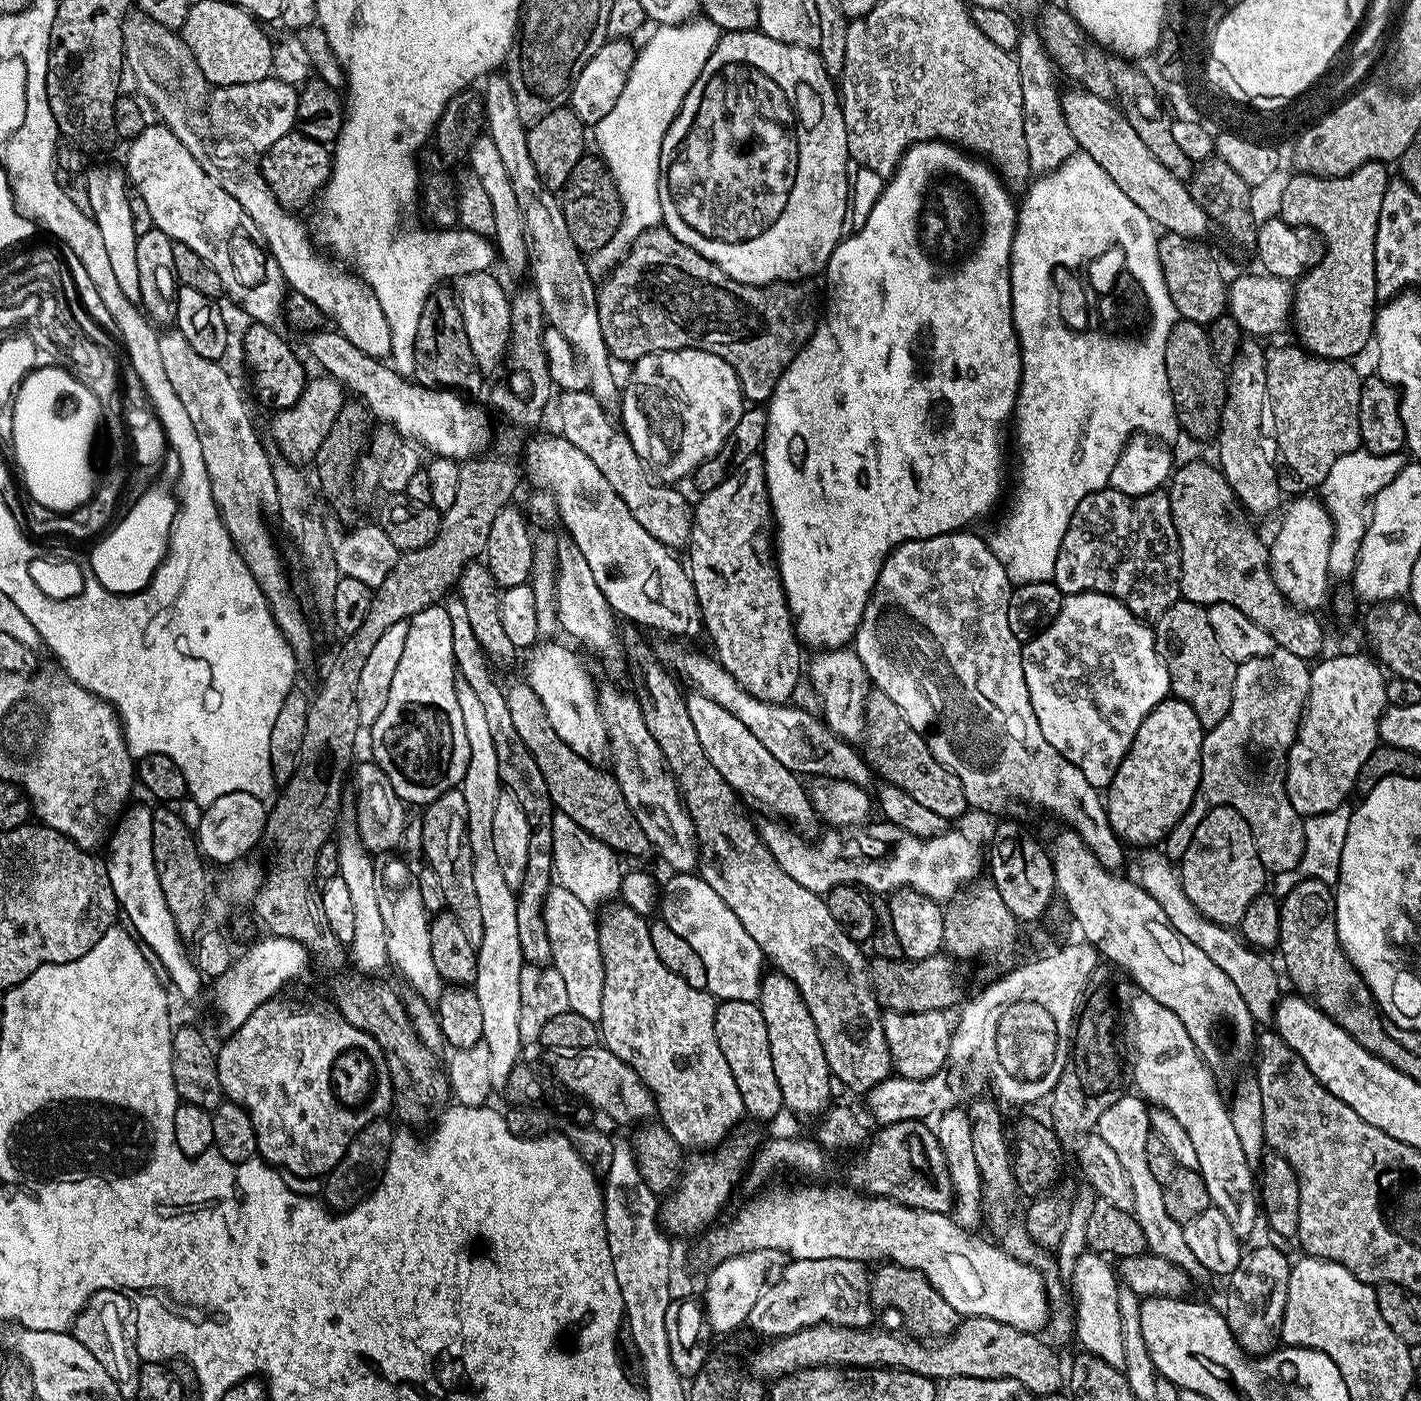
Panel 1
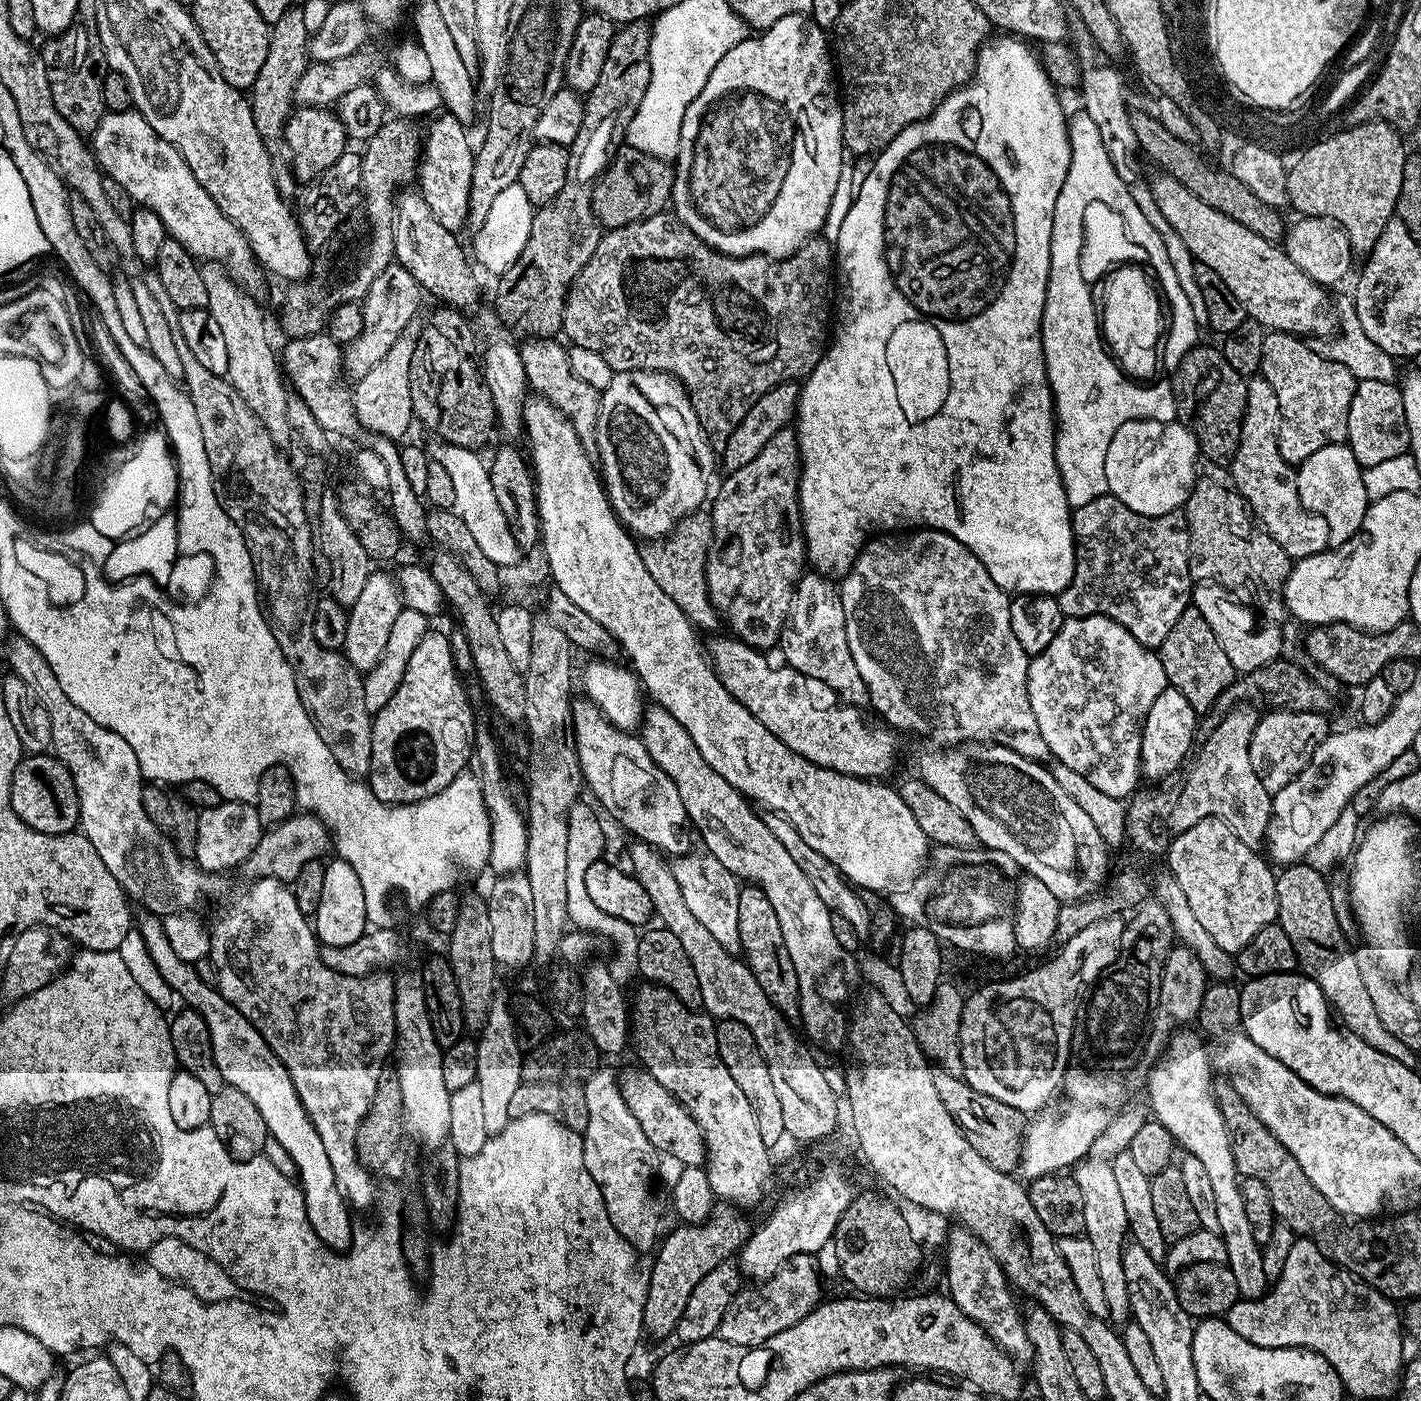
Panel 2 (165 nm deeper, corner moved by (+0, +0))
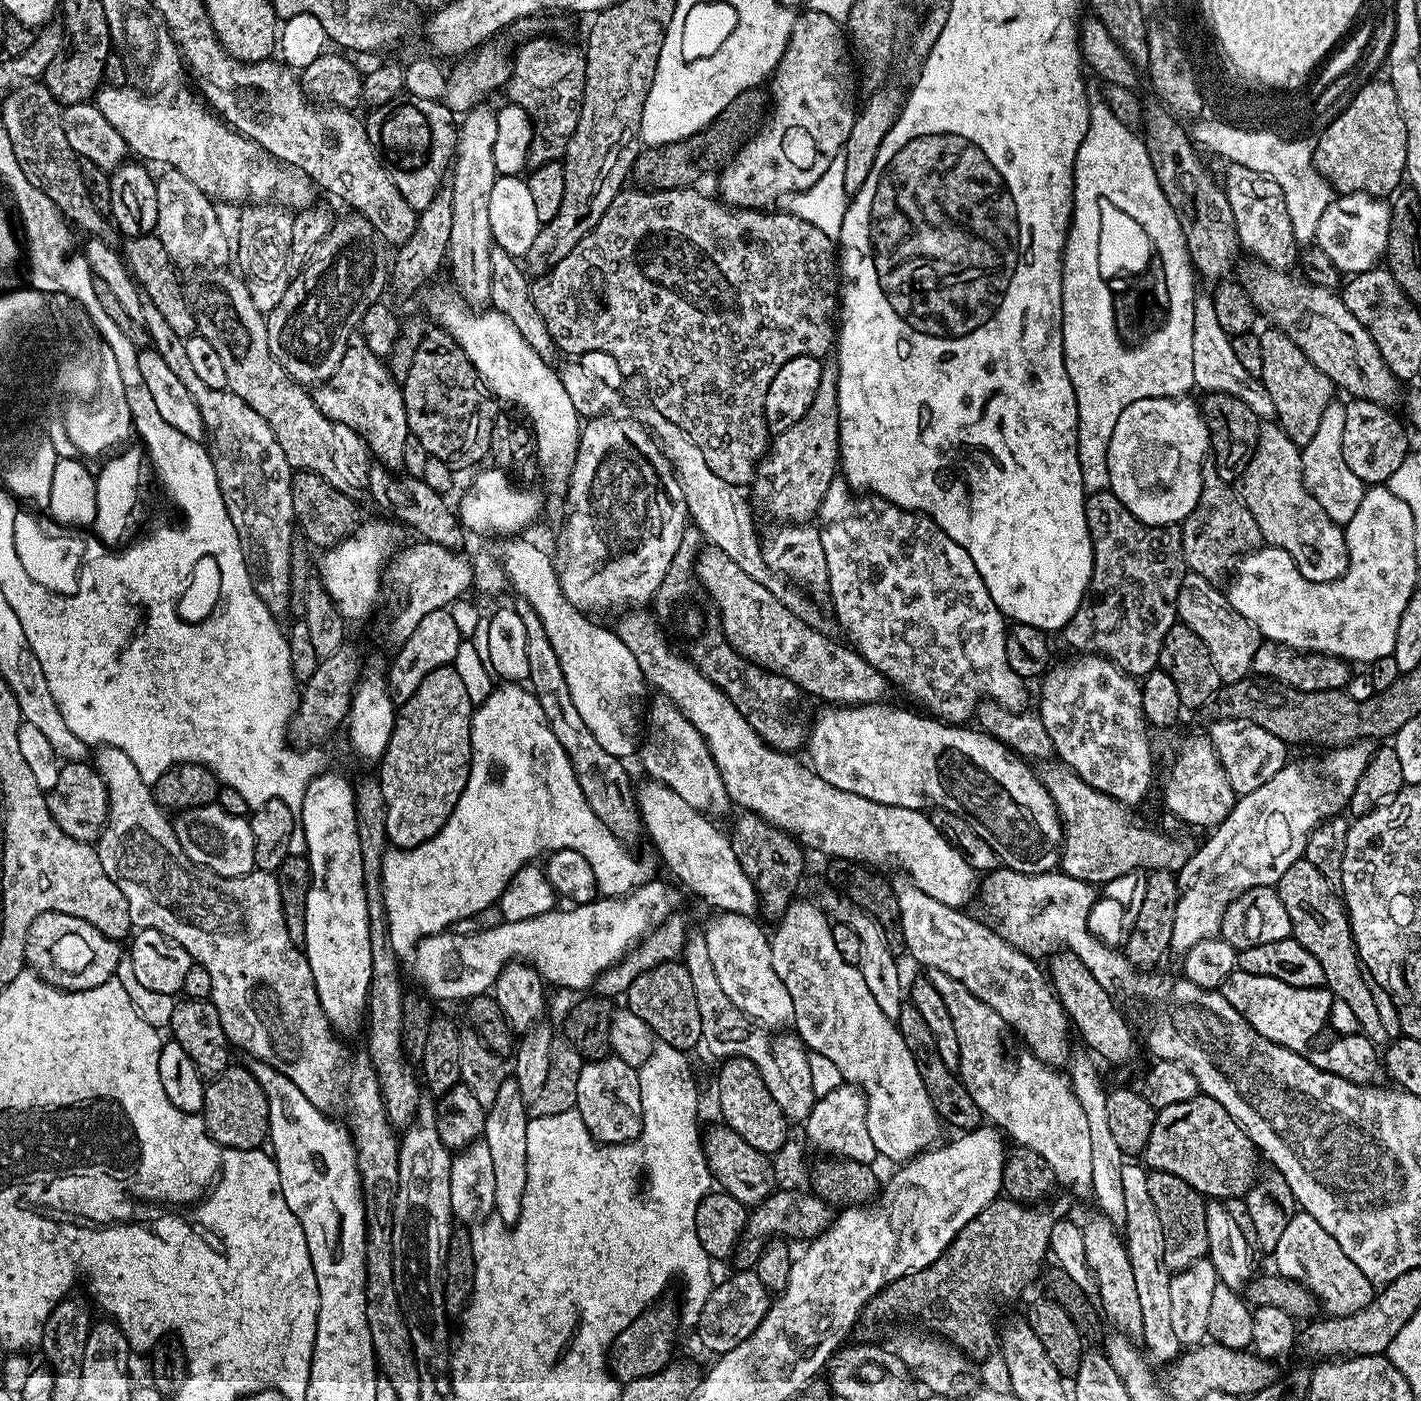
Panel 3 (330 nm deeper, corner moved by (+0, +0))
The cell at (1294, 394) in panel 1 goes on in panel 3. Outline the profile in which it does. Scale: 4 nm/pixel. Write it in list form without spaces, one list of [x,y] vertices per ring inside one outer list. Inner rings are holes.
[[[1268,326],[1265,332],[1259,333],[1262,342],[1262,362],[1264,369],[1260,375],[1266,390],[1274,400],[1275,419],[1280,429],[1288,435],[1296,445],[1303,446],[1314,438],[1318,430],[1318,422],[1322,422],[1322,414],[1326,414],[1326,406],[1333,403],[1334,385],[1286,333],[1281,332],[1278,327]]]

